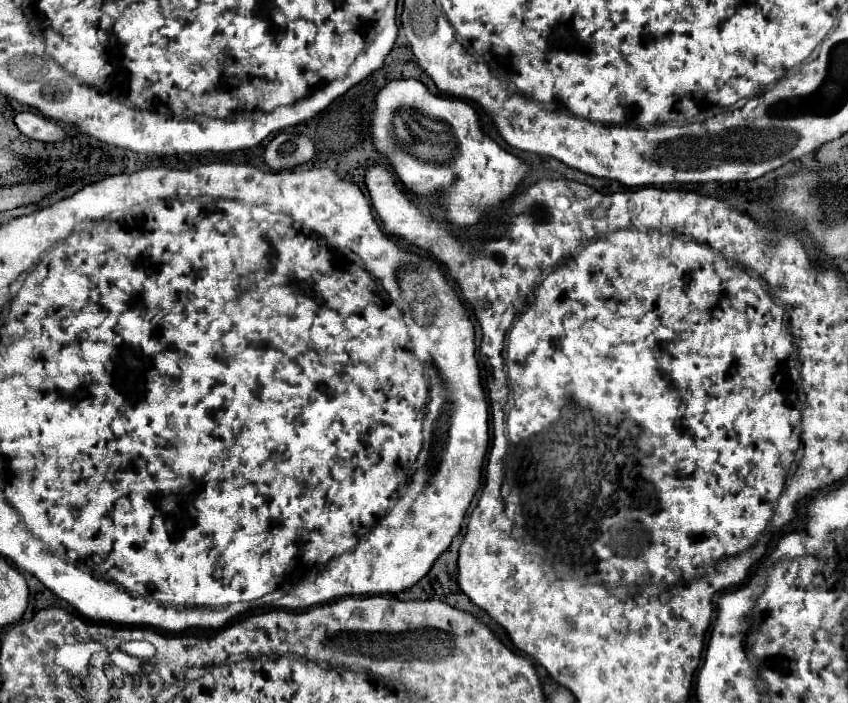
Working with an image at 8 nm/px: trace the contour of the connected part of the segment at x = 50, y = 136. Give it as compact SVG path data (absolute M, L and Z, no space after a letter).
M24 111L18 113L14 117L16 127L30 139L36 141L44 141L44 143L56 143L62 141L66 137L66 131L62 129L62 125L54 119L48 119L40 113L32 113L32 111Z

